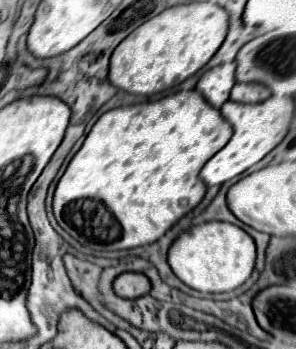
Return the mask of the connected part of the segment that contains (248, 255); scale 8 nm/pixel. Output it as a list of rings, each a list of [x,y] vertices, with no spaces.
[[[204,222],[182,232],[170,246],[168,264],[172,272],[190,288],[198,292],[230,292],[242,286],[252,270],[256,260],[254,240],[238,226],[228,222]]]

